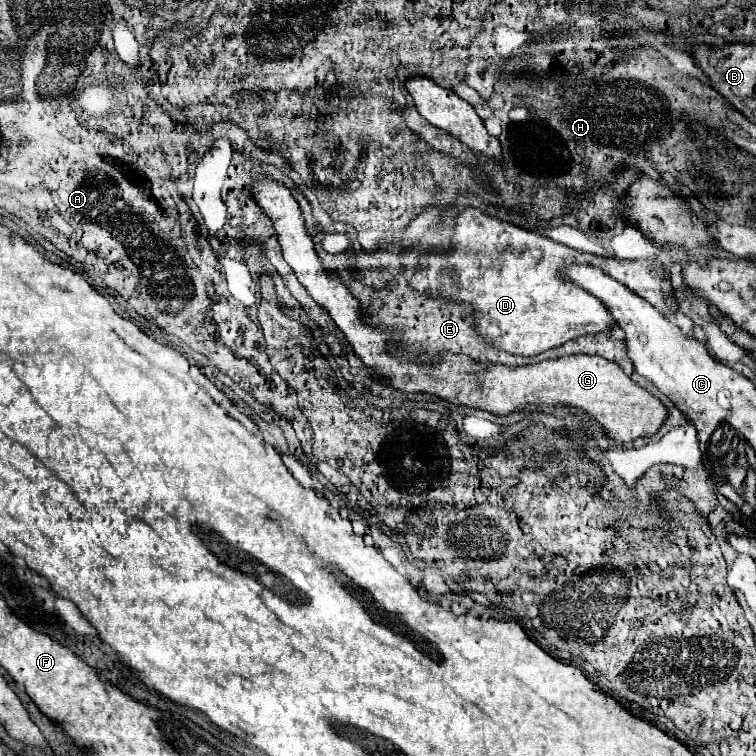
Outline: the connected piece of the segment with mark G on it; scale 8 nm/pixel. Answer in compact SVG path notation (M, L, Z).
M262 176L254 184L254 202L264 210L264 214L272 220L278 244L282 248L284 260L290 264L294 274L306 292L330 314L334 324L340 328L344 338L350 342L354 354L362 360L366 368L370 368L382 382L402 392L424 392L434 394L452 404L462 404L468 408L478 408L492 412L496 416L508 416L512 412L520 412L530 404L536 406L574 406L588 414L592 420L600 424L604 434L618 444L632 442L636 438L654 436L664 424L668 412L666 406L634 384L616 362L608 362L604 358L572 354L556 360L544 360L528 366L504 366L504 364L482 364L472 360L466 354L454 352L438 352L434 362L422 362L420 356L408 360L402 344L402 330L392 330L388 326L372 326L364 322L364 312L360 300L356 300L342 280L338 272L330 272L322 266L312 242L312 234L304 224L302 210L292 196L292 192L272 178Z

